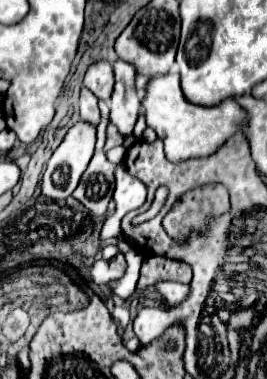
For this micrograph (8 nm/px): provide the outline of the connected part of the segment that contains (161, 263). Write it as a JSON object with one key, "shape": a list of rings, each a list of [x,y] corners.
{"shape":[[[161,256],[159,259],[151,259],[151,267],[143,267],[143,270],[140,270],[137,290],[145,290],[164,280],[188,284],[192,280],[192,268],[184,261],[170,260]]]}

